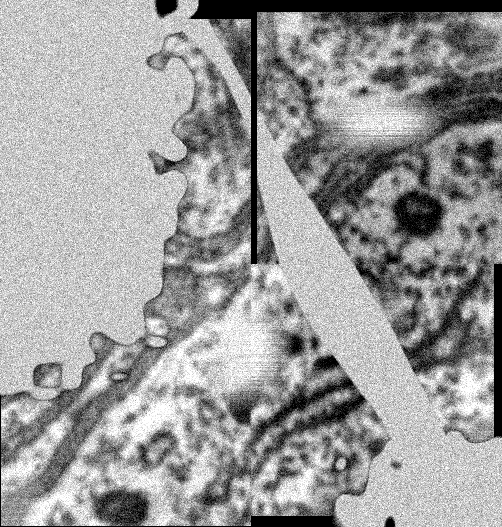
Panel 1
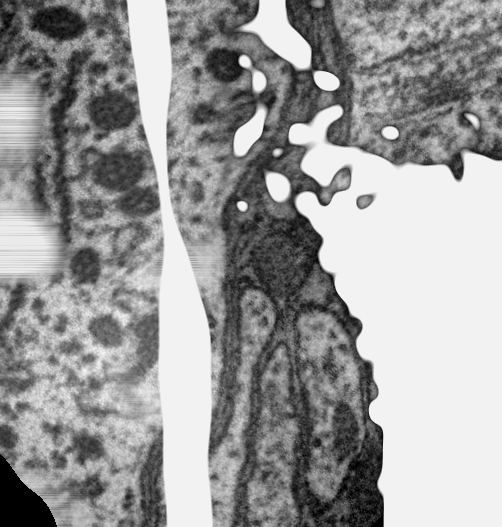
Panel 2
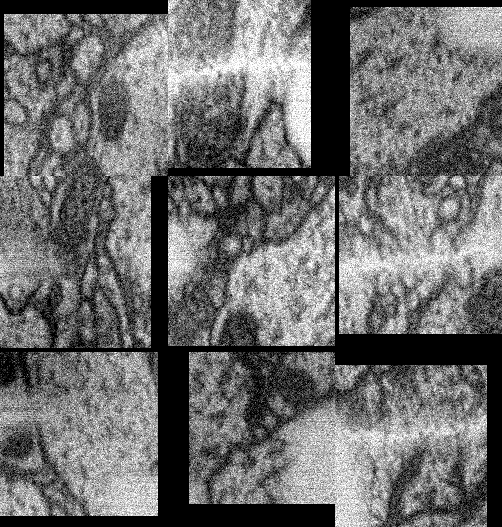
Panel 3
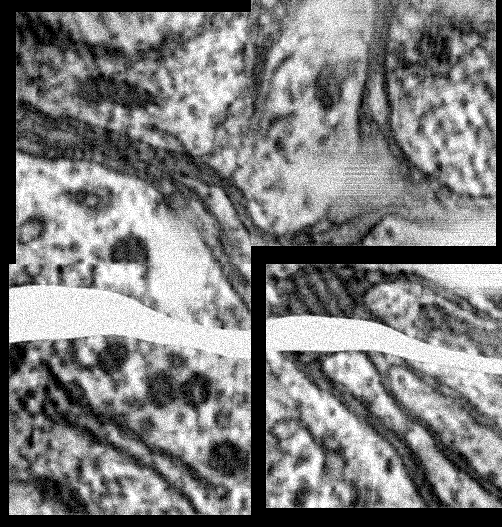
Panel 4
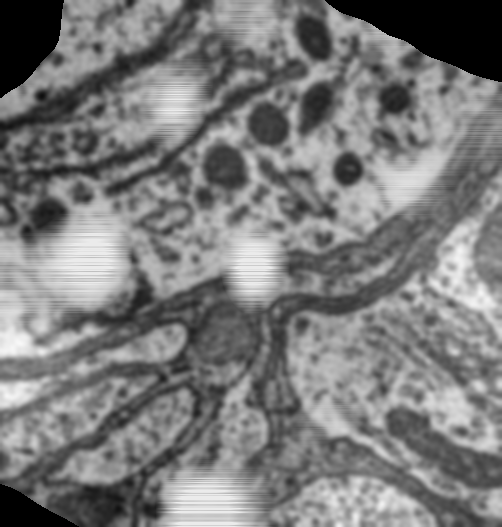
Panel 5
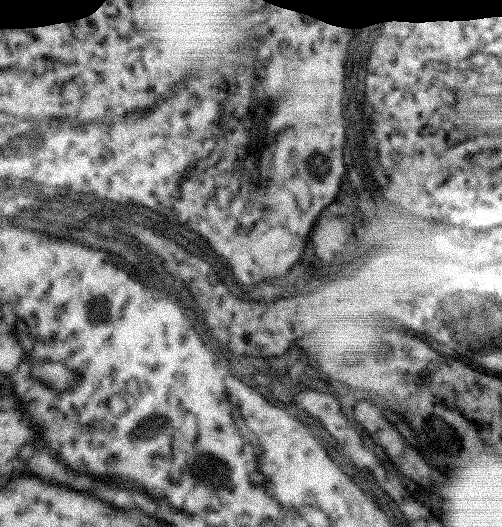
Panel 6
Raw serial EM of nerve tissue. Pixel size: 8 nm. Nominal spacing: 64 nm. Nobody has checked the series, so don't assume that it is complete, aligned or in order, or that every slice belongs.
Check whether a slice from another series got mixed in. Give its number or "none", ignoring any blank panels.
3

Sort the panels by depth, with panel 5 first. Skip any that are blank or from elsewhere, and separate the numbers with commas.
5, 2, 4, 1, 6

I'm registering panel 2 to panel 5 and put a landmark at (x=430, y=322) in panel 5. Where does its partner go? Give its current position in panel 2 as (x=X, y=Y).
(x=401, y=85)

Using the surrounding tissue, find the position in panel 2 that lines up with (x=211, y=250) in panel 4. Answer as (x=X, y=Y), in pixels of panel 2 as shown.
(x=275, y=127)

